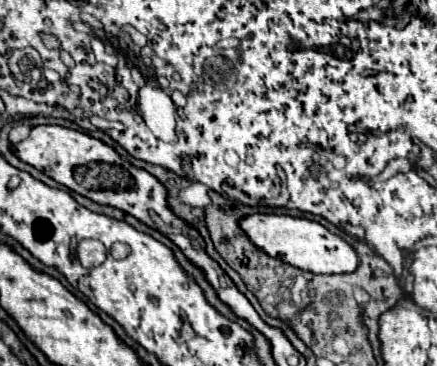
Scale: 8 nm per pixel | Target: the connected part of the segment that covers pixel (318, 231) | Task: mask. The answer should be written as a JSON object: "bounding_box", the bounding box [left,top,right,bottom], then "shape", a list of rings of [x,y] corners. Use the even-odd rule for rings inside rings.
{"bounding_box":[238,213,358,275],"shape":[[[254,213],[242,217],[238,225],[260,251],[302,271],[330,275],[330,273],[352,273],[358,267],[358,255],[354,255],[354,249],[344,239],[330,233],[324,225],[314,223],[310,219],[274,215],[274,213]]]}

